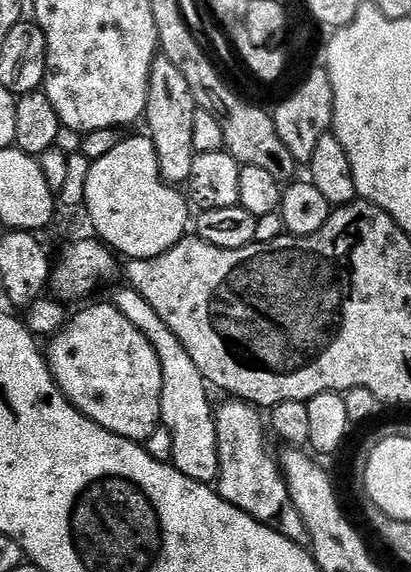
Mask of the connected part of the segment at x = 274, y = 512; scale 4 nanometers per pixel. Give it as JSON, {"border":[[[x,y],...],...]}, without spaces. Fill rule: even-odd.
{"border":[[[224,400],[228,402],[224,402],[215,407],[214,410],[214,419],[216,421],[216,448],[218,450],[218,468],[216,472],[216,480],[214,483],[214,489],[217,494],[220,495],[221,498],[224,498],[230,504],[234,504],[234,508],[238,508],[242,512],[246,512],[250,515],[254,520],[258,520],[262,524],[266,524],[267,526],[272,527],[272,529],[277,530],[279,534],[282,536],[286,536],[292,542],[303,543],[305,539],[307,539],[308,533],[306,532],[306,524],[302,524],[302,516],[298,512],[298,508],[294,508],[294,500],[290,496],[288,492],[288,485],[284,480],[284,476],[281,470],[281,467],[277,465],[275,461],[273,461],[272,454],[268,451],[268,446],[264,443],[264,432],[266,433],[265,423],[262,421],[260,423],[260,418],[258,415],[257,407],[243,401],[243,400]]]}

